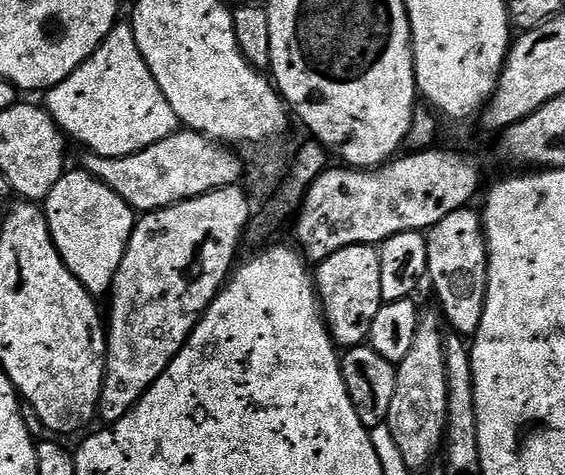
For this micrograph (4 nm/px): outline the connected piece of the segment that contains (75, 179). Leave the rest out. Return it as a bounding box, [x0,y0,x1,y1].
[43,171,138,298]

